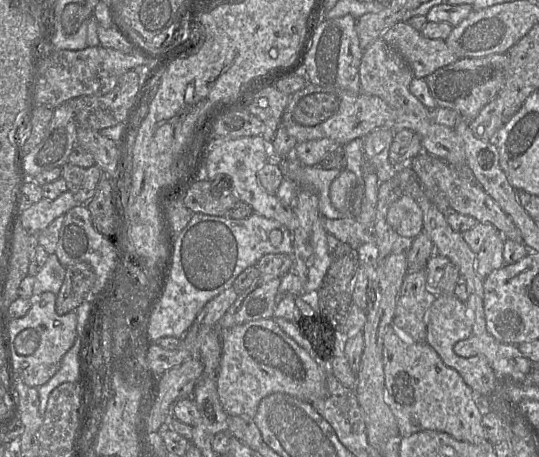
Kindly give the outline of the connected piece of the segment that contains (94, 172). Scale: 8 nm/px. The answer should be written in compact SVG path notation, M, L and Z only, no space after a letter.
M70 163L62 167L62 177L66 181L68 190L81 205L87 205L95 194L102 170L94 164L89 168L82 168Z

